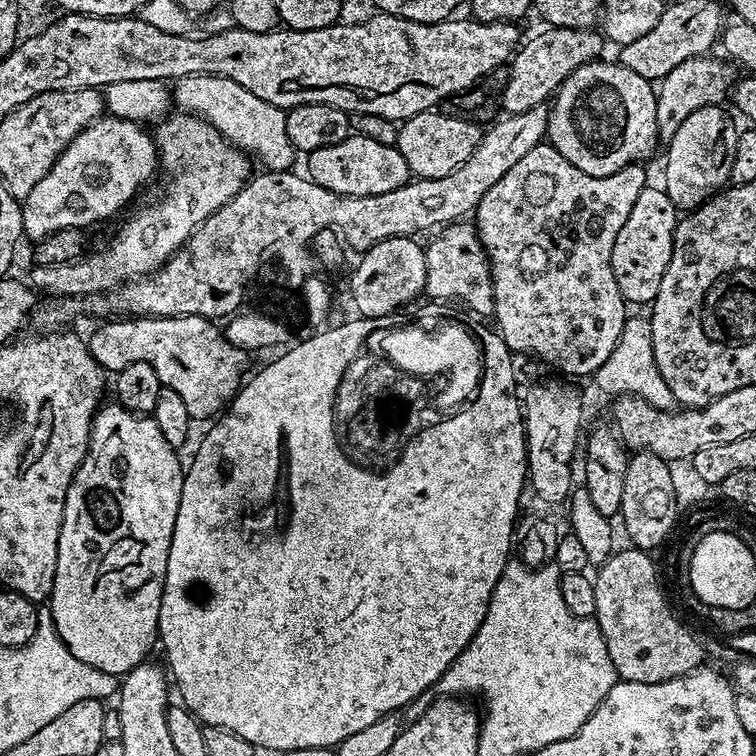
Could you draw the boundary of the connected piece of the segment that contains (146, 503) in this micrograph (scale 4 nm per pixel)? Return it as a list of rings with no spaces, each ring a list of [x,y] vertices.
[[[119,402],[105,403],[92,418],[92,437],[88,440],[88,452],[82,458],[78,470],[74,474],[64,498],[62,510],[62,526],[58,534],[58,564],[54,574],[54,586],[50,597],[52,625],[60,636],[60,641],[82,662],[94,666],[111,676],[122,678],[130,670],[145,663],[149,659],[148,651],[157,643],[160,626],[160,607],[162,606],[162,590],[166,578],[166,562],[170,554],[170,542],[174,534],[174,522],[178,518],[178,506],[184,489],[185,469],[180,469],[177,449],[172,448],[163,438],[163,434],[155,420],[148,414],[137,414],[126,410]]]

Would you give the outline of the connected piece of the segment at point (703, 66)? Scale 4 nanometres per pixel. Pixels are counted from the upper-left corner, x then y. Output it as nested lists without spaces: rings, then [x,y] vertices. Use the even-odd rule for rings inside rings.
[[[709,54],[690,58],[682,62],[682,66],[674,66],[674,70],[659,81],[656,88],[656,135],[661,141],[672,140],[674,134],[678,134],[678,126],[682,126],[682,122],[686,122],[694,110],[720,106],[725,103],[723,100],[729,99],[738,79],[737,69],[727,59],[715,60],[714,57]]]

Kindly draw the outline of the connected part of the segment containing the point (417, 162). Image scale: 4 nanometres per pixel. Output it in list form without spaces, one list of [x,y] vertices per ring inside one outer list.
[[[444,110],[414,114],[399,125],[396,149],[400,151],[402,158],[406,158],[409,173],[421,180],[446,178],[446,174],[458,170],[458,166],[462,166],[462,162],[466,162],[466,158],[474,154],[482,135],[479,123],[440,111]]]

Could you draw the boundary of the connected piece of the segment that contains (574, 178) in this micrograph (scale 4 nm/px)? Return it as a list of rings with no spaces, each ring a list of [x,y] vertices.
[[[545,142],[534,146],[534,150],[530,150],[530,154],[525,154],[516,165],[510,166],[510,170],[506,170],[506,174],[502,178],[498,178],[498,182],[494,182],[494,186],[490,186],[490,190],[486,190],[482,202],[478,202],[474,213],[474,227],[480,236],[484,253],[488,255],[488,269],[492,275],[492,316],[494,321],[496,320],[494,328],[506,342],[509,352],[513,354],[521,352],[524,356],[537,356],[542,363],[557,368],[560,371],[557,373],[568,378],[574,378],[572,376],[591,377],[613,353],[614,346],[618,345],[618,340],[622,337],[623,326],[630,317],[630,308],[624,295],[618,290],[618,282],[614,282],[610,254],[614,250],[614,238],[618,238],[618,230],[622,230],[626,218],[630,218],[630,210],[634,210],[634,202],[638,202],[638,194],[642,194],[642,190],[649,183],[648,176],[644,173],[644,166],[640,162],[627,164],[622,170],[609,176],[586,174],[582,170],[578,170],[578,166],[574,166],[574,162],[566,162],[566,158],[562,158],[562,154],[558,154],[556,148]]]

